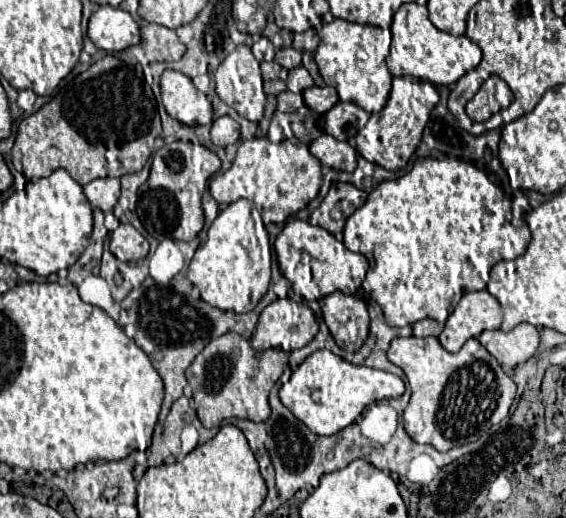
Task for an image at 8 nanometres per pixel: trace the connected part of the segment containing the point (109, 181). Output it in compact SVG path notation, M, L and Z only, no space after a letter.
M103 177L103 179L95 179L91 183L87 183L83 187L89 203L101 211L111 211L121 195L121 187L119 187L119 179L113 177Z

